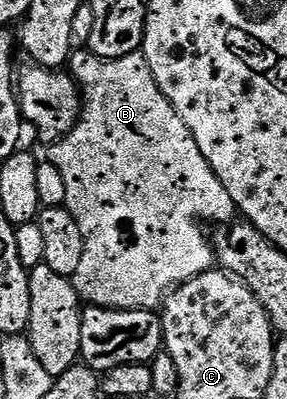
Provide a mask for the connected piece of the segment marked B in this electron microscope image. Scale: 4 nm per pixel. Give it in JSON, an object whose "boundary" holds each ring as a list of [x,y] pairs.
{"boundary":[[[77,49],[70,55],[67,67],[73,78],[77,80],[78,87],[81,88],[81,116],[77,118],[76,125],[62,139],[58,139],[48,148],[47,159],[48,162],[55,165],[55,169],[59,169],[59,173],[63,173],[63,181],[67,181],[65,206],[68,207],[71,217],[75,217],[75,221],[79,225],[79,233],[83,233],[83,261],[71,277],[73,288],[77,290],[77,294],[86,304],[95,307],[114,307],[128,311],[160,308],[165,296],[178,283],[186,283],[188,279],[202,275],[205,271],[214,270],[215,251],[210,240],[208,243],[204,233],[197,228],[197,219],[218,219],[219,222],[225,223],[224,225],[232,224],[235,219],[235,208],[231,201],[231,193],[227,193],[227,189],[223,189],[223,181],[219,181],[219,177],[215,177],[211,165],[203,157],[203,153],[199,153],[199,145],[195,145],[195,137],[191,137],[191,129],[187,129],[187,125],[183,125],[183,117],[179,117],[179,113],[175,113],[171,101],[167,101],[167,97],[163,97],[163,93],[151,73],[151,65],[147,65],[144,54],[104,59],[94,55],[88,49]]]}

